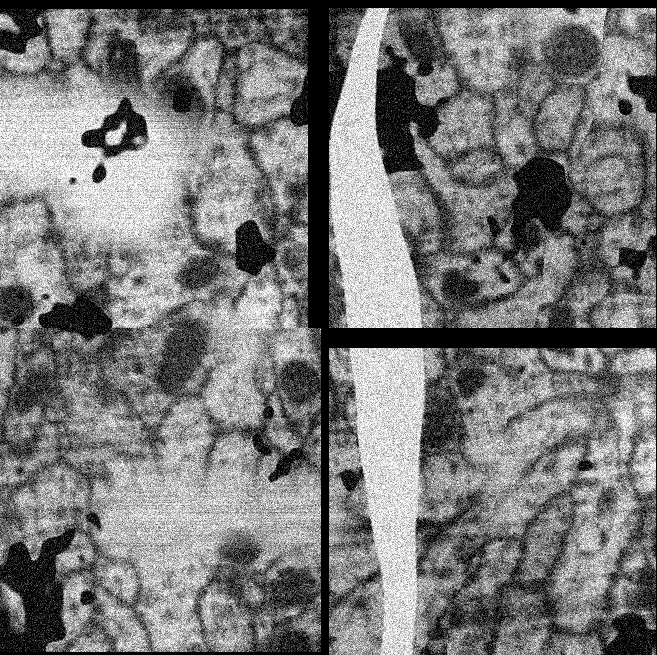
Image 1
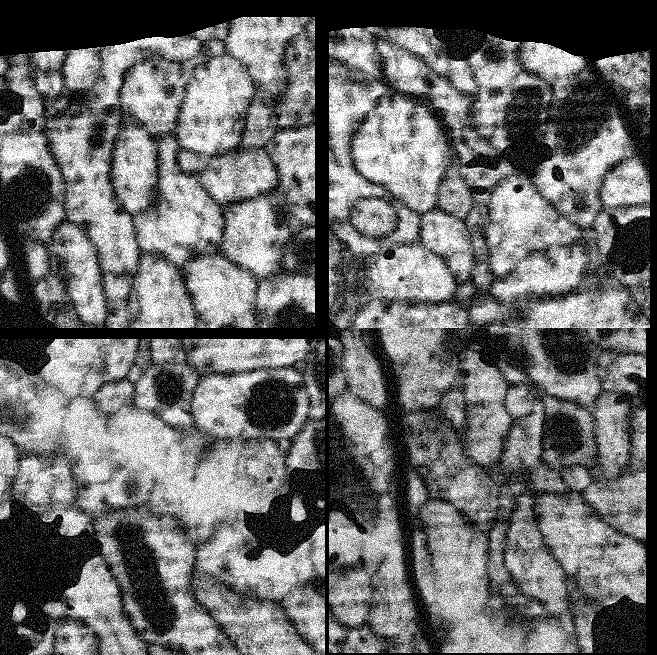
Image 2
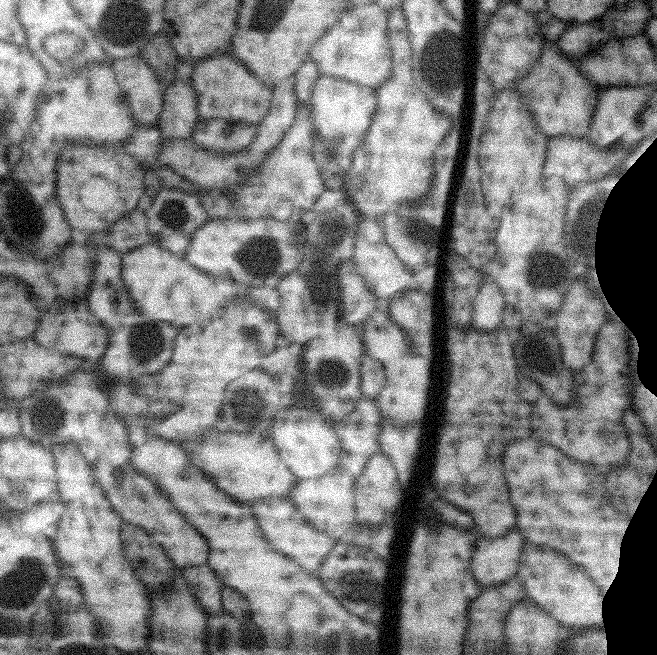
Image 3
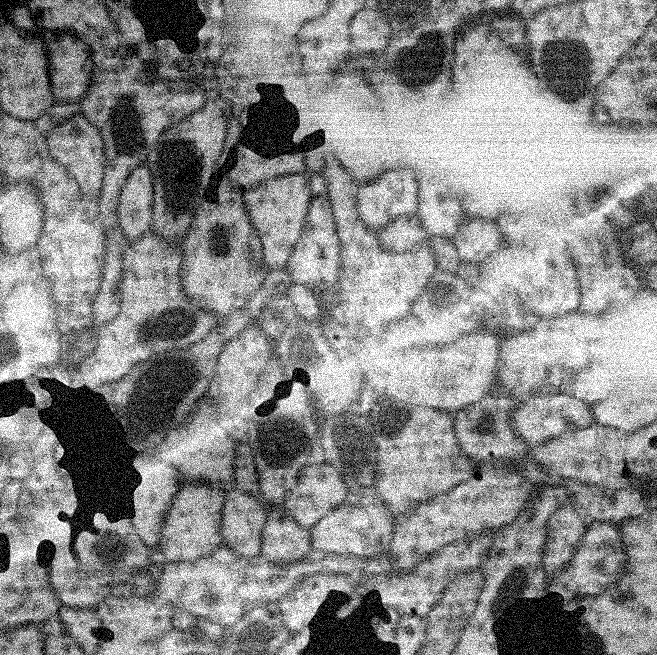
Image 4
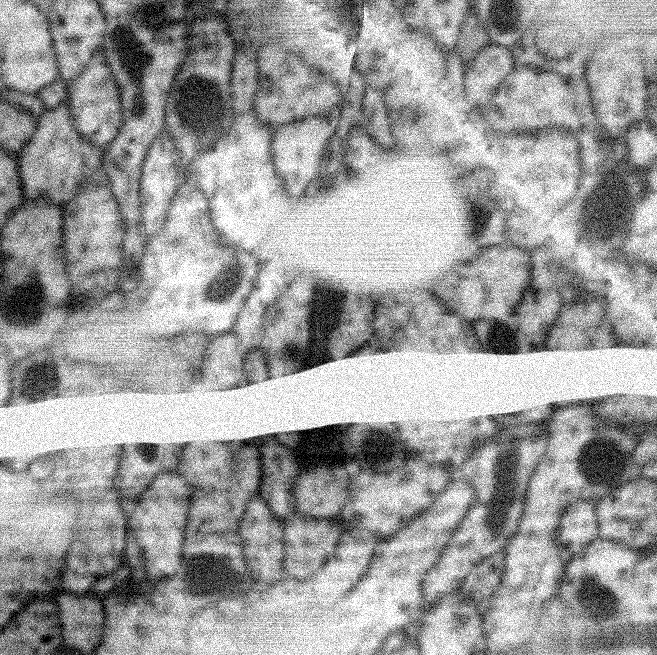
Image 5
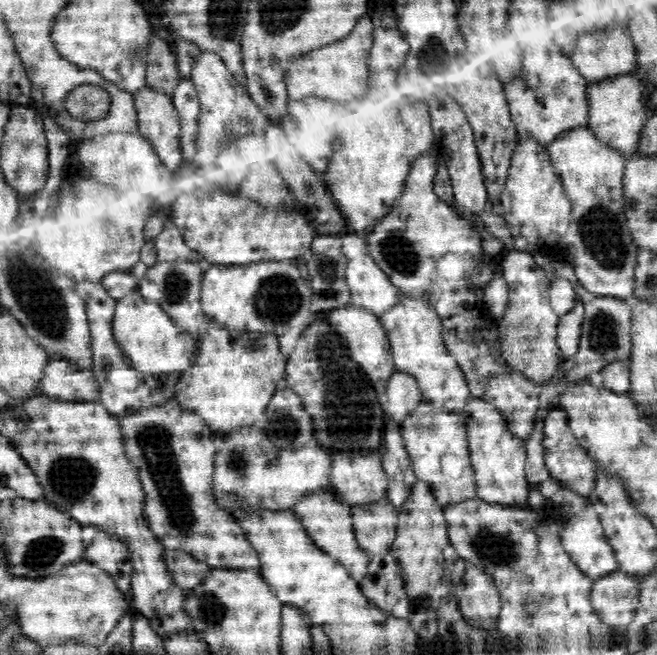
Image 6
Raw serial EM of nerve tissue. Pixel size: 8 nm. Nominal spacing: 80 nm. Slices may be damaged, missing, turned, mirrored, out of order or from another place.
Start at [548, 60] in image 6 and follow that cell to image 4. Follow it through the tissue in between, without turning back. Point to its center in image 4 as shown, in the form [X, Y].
[20, 215]

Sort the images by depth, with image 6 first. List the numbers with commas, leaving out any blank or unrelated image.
6, 2, 5, 3, 1, 4

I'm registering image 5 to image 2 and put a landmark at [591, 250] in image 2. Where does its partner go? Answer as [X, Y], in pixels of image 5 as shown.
[375, 114]

